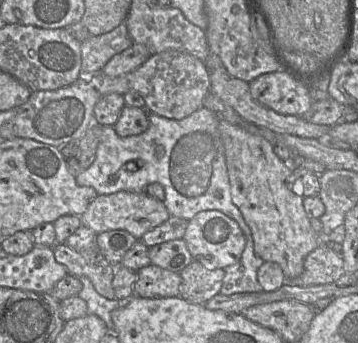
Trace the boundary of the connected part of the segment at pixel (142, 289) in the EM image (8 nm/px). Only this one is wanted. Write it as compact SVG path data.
M153 264L137 271L134 294L143 298L165 298L180 295L181 276Z

